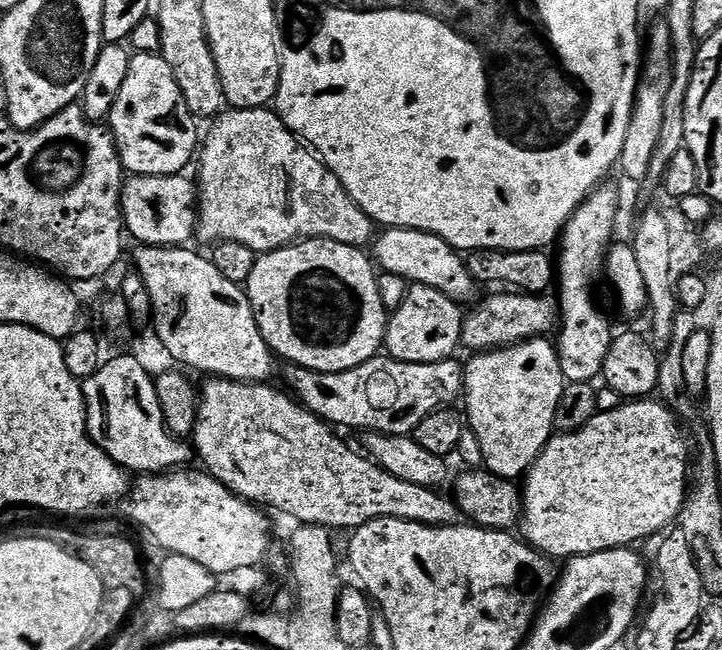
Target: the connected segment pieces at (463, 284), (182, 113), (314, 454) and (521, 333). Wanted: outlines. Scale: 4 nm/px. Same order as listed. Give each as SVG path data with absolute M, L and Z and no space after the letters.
M384 228L381 233L374 240L374 260L383 271L398 274L409 285L430 286L461 306L471 305L477 299L478 285L470 274L465 257L442 238L413 228Z
M136 52L130 62L130 74L118 93L118 102L110 117L110 131L120 151L125 173L133 176L179 176L198 152L197 117L186 106L174 70L163 55Z
M219 378L205 379L203 388L199 389L200 409L198 410L198 418L196 419L196 431L194 433L194 452L206 469L209 476L214 477L220 484L224 484L230 491L241 496L257 506L263 506L265 509L277 508L280 512L285 512L288 516L293 516L296 522L301 525L316 525L318 527L327 528L346 528L355 530L361 528L366 522L371 520L385 520L386 518L398 518L406 522L414 522L422 526L430 526L431 528L450 528L459 525L462 520L460 507L456 505L455 499L451 495L443 496L443 491L435 488L427 488L426 486L417 486L415 482L402 482L402 478L394 478L394 474L390 474L386 470L382 470L376 465L376 461L367 455L355 452L350 445L344 440L339 440L335 436L337 433L333 431L329 425L323 420L319 420L314 413L309 412L303 404L297 402L287 391L279 392L276 388L271 388L271 383L263 384L247 384L241 380L222 380Z
M515 290L497 292L500 292L497 296L488 296L484 301L481 299L471 309L473 312L465 315L460 335L461 345L465 349L473 348L471 351L479 354L494 348L507 348L509 344L547 337L548 331L557 327L558 304L555 299L547 300L549 297L544 294L521 294Z

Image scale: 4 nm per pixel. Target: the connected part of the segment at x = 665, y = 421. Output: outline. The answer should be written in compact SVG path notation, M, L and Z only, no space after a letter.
M632 398L621 402L609 412L597 412L596 416L575 432L553 435L542 454L528 469L522 480L522 536L533 548L543 552L549 558L564 556L589 556L599 552L608 552L612 548L636 546L639 540L652 536L655 532L663 533L684 510L684 501L690 491L690 456L688 460L688 440L680 429L681 421L669 405L656 398Z

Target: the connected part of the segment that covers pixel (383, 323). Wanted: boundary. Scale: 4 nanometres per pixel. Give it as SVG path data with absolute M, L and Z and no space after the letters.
M302 240L294 244L288 244L286 247L273 252L265 252L257 259L254 274L250 274L246 291L248 300L252 303L258 326L264 335L264 340L277 357L285 356L283 359L287 363L306 366L310 370L341 372L342 370L350 370L354 366L362 366L362 362L372 360L383 349L384 335L388 329L390 313L388 309L382 306L382 294L378 294L378 272L374 267L373 257L369 253L367 256L366 253L367 251L364 248L346 246L342 242L334 242L333 240Z

